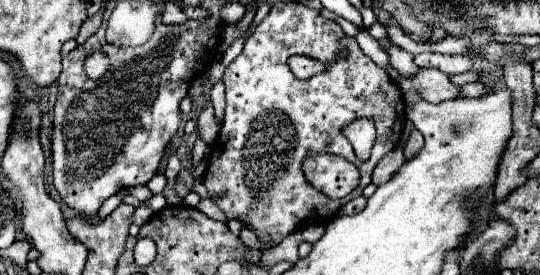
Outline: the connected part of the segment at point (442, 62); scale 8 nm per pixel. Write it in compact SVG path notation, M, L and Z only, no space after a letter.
M419 54L415 56L419 68L437 68L447 76L471 70L471 56L443 56L443 54Z

